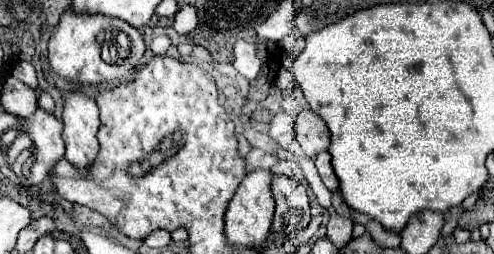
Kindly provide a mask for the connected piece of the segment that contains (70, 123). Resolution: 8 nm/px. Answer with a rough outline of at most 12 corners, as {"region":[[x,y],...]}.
{"region":[[63,93],[65,157],[87,167],[99,151],[97,103]]}

